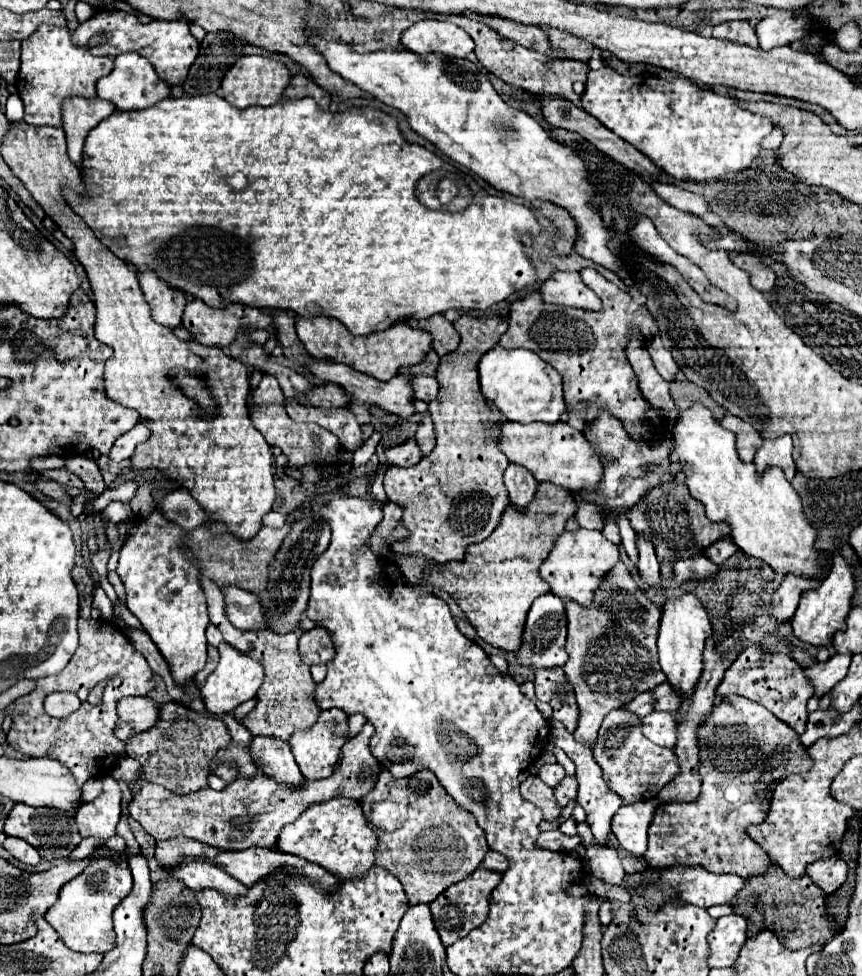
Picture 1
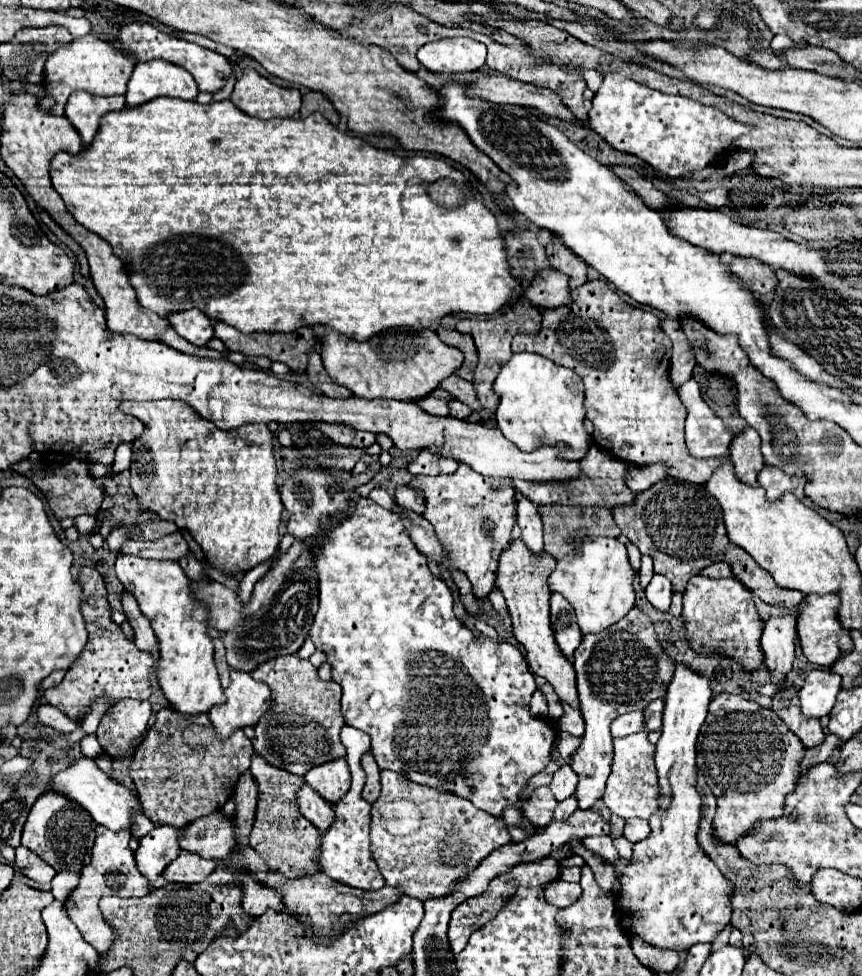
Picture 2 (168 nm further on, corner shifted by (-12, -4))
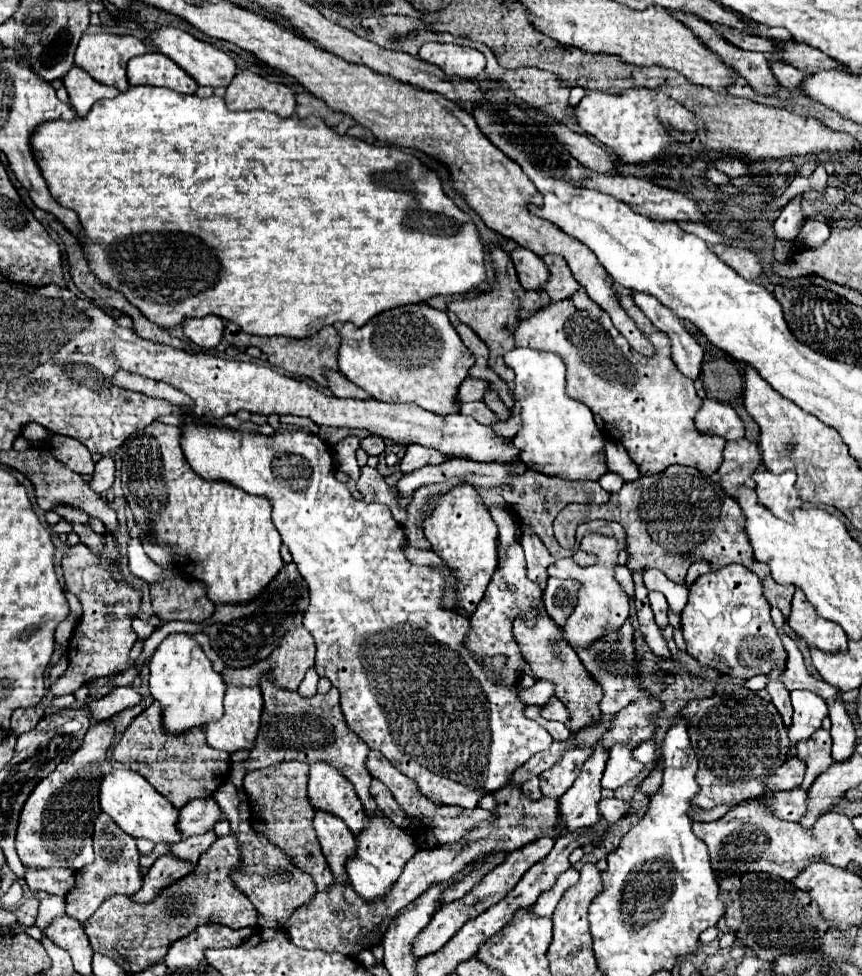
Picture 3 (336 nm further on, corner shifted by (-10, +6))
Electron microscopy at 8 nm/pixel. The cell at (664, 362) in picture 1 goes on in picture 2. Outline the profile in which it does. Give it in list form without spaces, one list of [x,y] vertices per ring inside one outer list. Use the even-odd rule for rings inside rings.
[[[689,380],[679,386],[679,396],[687,406],[687,424],[685,438],[687,450],[695,458],[713,458],[727,456],[733,434],[727,430],[723,420],[705,404],[699,394],[699,384]]]

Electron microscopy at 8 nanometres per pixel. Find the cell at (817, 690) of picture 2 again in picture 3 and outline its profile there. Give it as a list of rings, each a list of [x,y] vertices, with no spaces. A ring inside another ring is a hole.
[[[793,690],[793,724],[789,726],[789,740],[797,744],[799,740],[809,738],[819,726],[821,720],[827,716],[827,704],[817,694],[809,690]]]

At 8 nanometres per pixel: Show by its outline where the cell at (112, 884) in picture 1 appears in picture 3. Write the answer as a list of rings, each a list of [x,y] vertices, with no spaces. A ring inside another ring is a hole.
[[[105,814],[97,816],[95,832],[93,832],[93,848],[95,860],[89,866],[83,866],[75,872],[75,886],[67,894],[67,914],[79,920],[81,926],[93,916],[103,898],[111,894],[135,894],[143,886],[143,874],[139,866],[139,850],[135,846],[135,838],[125,834],[111,818]]]

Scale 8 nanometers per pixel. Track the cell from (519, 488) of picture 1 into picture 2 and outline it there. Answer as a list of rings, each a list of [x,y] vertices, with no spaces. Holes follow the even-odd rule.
[[[527,498],[517,500],[517,526],[521,528],[521,538],[533,554],[543,552],[543,522],[537,514],[537,506]]]

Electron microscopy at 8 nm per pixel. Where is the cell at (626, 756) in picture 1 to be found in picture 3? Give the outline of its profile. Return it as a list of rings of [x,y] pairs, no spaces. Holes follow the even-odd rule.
[[[615,744],[611,748],[611,756],[607,768],[603,772],[601,786],[607,790],[617,790],[633,780],[643,770],[643,764],[633,758],[633,748],[627,744]]]

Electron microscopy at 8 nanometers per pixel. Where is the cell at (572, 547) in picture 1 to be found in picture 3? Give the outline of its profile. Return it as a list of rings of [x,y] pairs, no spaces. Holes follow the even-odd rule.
[[[591,532],[591,534],[583,536],[581,550],[595,554],[597,562],[593,566],[581,568],[571,558],[561,558],[547,568],[549,576],[571,578],[581,584],[581,588],[577,592],[577,608],[569,616],[569,622],[563,626],[563,636],[571,646],[589,646],[589,642],[601,638],[605,632],[621,628],[625,618],[629,616],[629,596],[621,588],[621,584],[615,580],[615,568],[617,568],[617,556],[619,556],[617,538],[605,536],[599,532]]]

